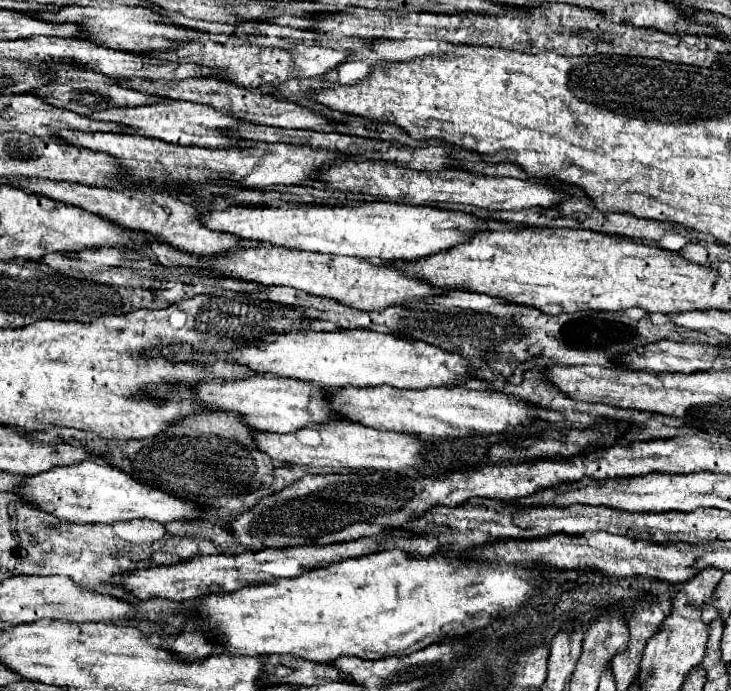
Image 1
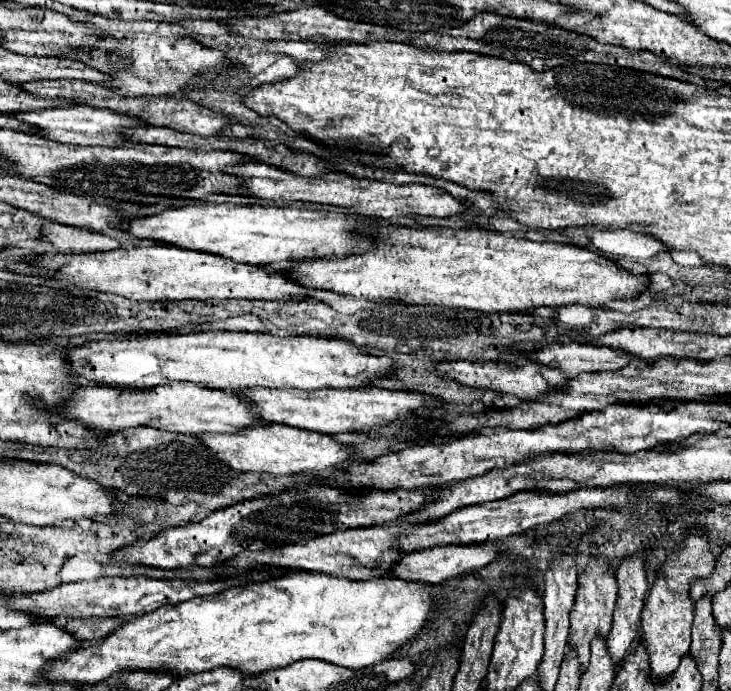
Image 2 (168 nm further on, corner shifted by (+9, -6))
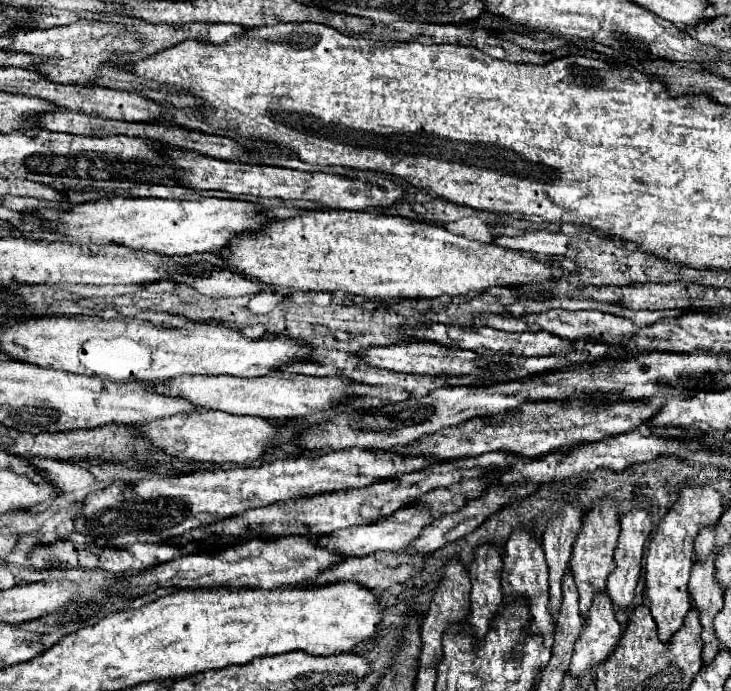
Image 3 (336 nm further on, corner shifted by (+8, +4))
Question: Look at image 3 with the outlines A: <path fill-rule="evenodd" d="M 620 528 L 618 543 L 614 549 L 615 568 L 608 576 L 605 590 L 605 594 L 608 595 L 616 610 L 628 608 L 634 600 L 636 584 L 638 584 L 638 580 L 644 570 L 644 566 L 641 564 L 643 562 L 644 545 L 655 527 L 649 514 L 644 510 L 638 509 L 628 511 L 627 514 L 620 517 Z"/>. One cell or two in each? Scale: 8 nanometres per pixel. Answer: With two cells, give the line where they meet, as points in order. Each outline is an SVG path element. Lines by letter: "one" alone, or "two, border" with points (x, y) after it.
A: one

